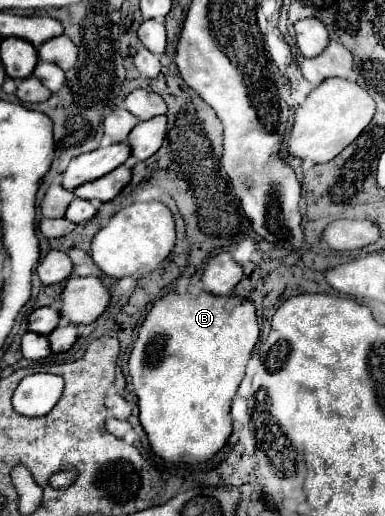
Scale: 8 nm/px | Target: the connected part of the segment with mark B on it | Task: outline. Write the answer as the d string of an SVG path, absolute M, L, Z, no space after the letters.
M169 293L153 305L131 351L129 375L139 399L139 421L157 457L171 463L199 465L213 459L227 445L233 431L229 415L231 401L245 377L245 367L257 339L259 323L255 307L249 299L237 295L217 297L207 293Z

